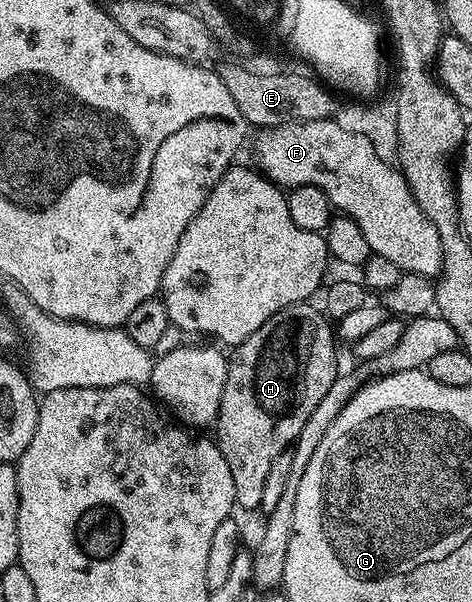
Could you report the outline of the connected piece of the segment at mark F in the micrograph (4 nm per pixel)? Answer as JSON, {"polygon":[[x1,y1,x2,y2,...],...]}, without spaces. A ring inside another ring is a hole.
{"polygon":[[326,118,325,120,290,122,289,124,281,124,280,126,268,126,260,129,258,134,259,139,255,142,255,158,259,161,257,163,258,169,266,177,270,178,276,186,280,188,294,188,296,186,316,186,317,188,321,188,321,192,326,196,332,207,336,211,342,212,346,217,351,218,361,228,361,233,365,235,365,240,369,240,371,253,380,254,387,257,388,260,393,260,393,264,397,264,397,268,401,268,404,274,420,274,432,280,438,279,439,274,443,271,443,253,441,252,441,236,437,236,437,228,433,228,433,220,429,220,429,216,425,216,425,212,421,212,421,208,417,204,417,200,405,180,402,169,386,163,385,160,381,160,380,156,377,156,377,152,374,151,373,144,365,136,342,129,340,125,333,122,330,118]]}

